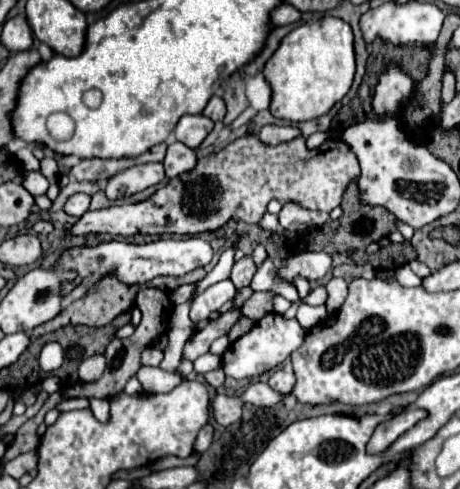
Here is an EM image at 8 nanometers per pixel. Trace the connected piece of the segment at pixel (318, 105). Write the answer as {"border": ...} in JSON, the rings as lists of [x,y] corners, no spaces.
{"border":[[[333,16],[305,22],[283,38],[279,50],[263,68],[263,76],[273,90],[269,110],[275,118],[295,124],[319,118],[349,92],[353,74],[355,52],[351,26]]]}

